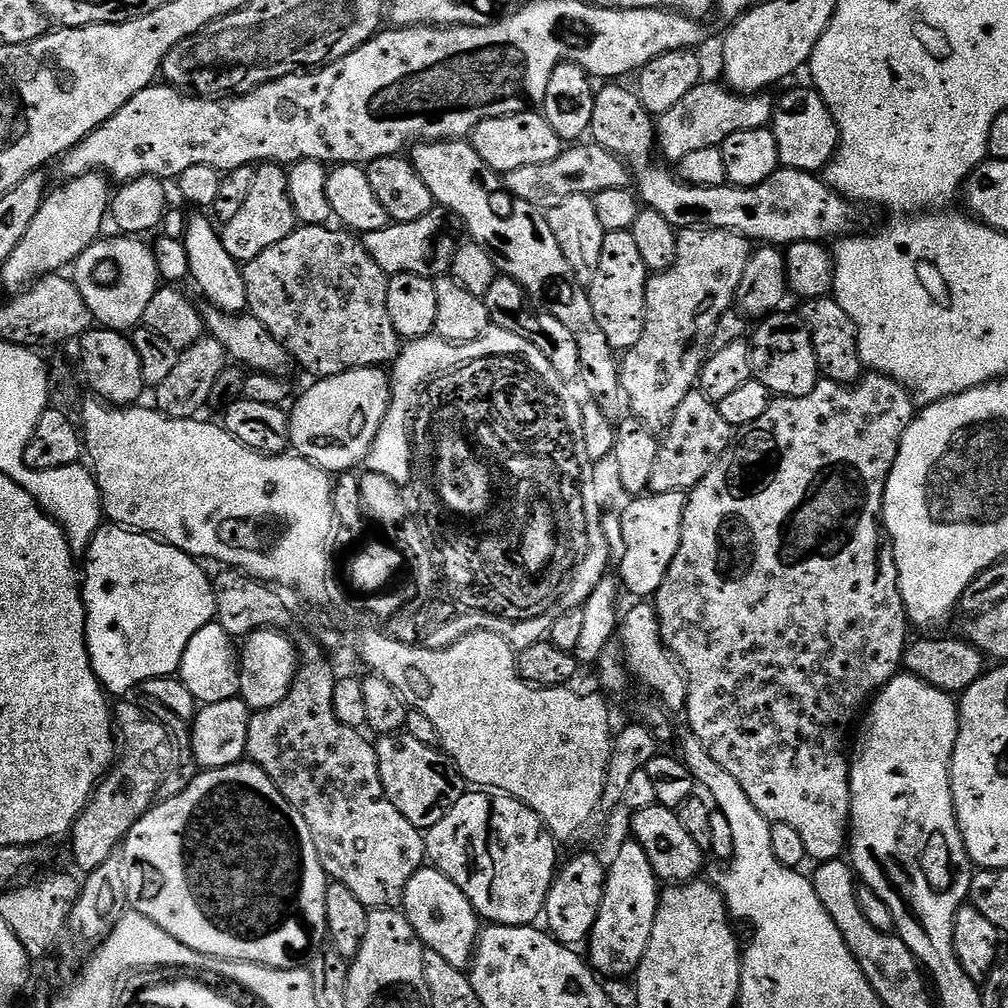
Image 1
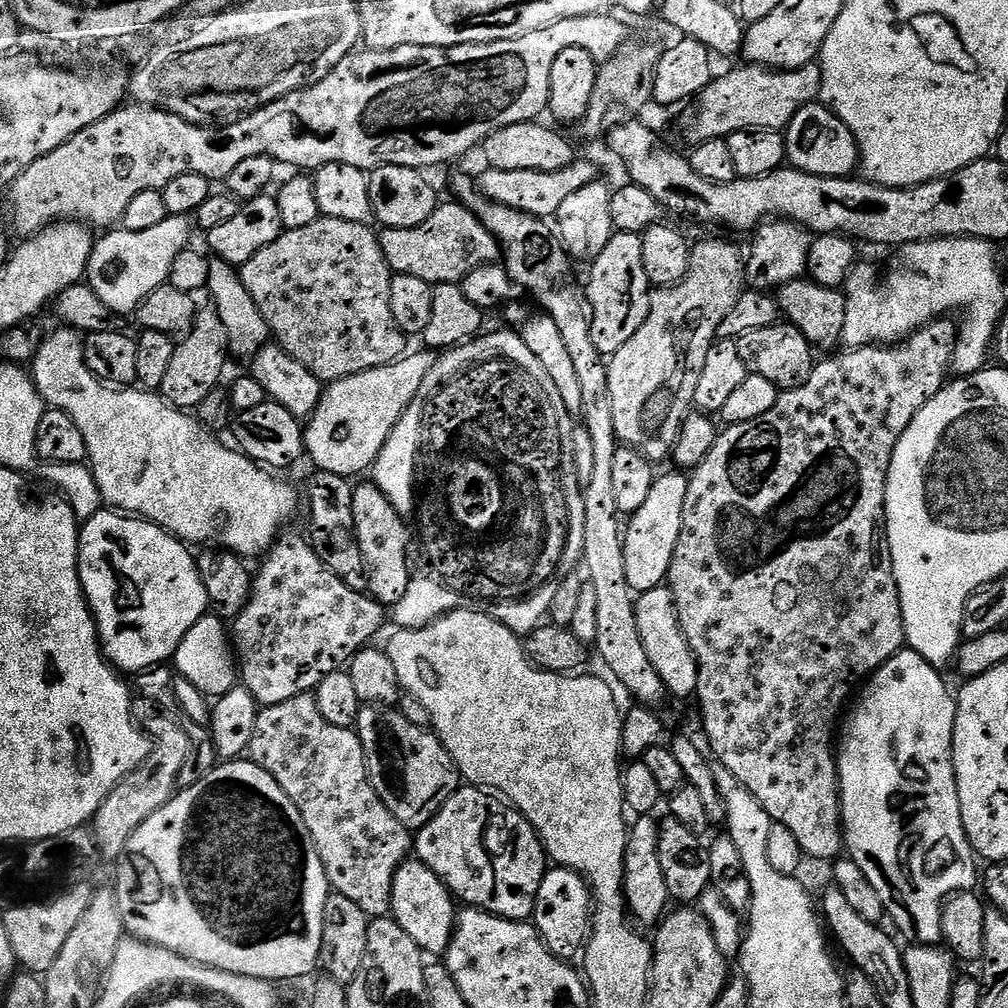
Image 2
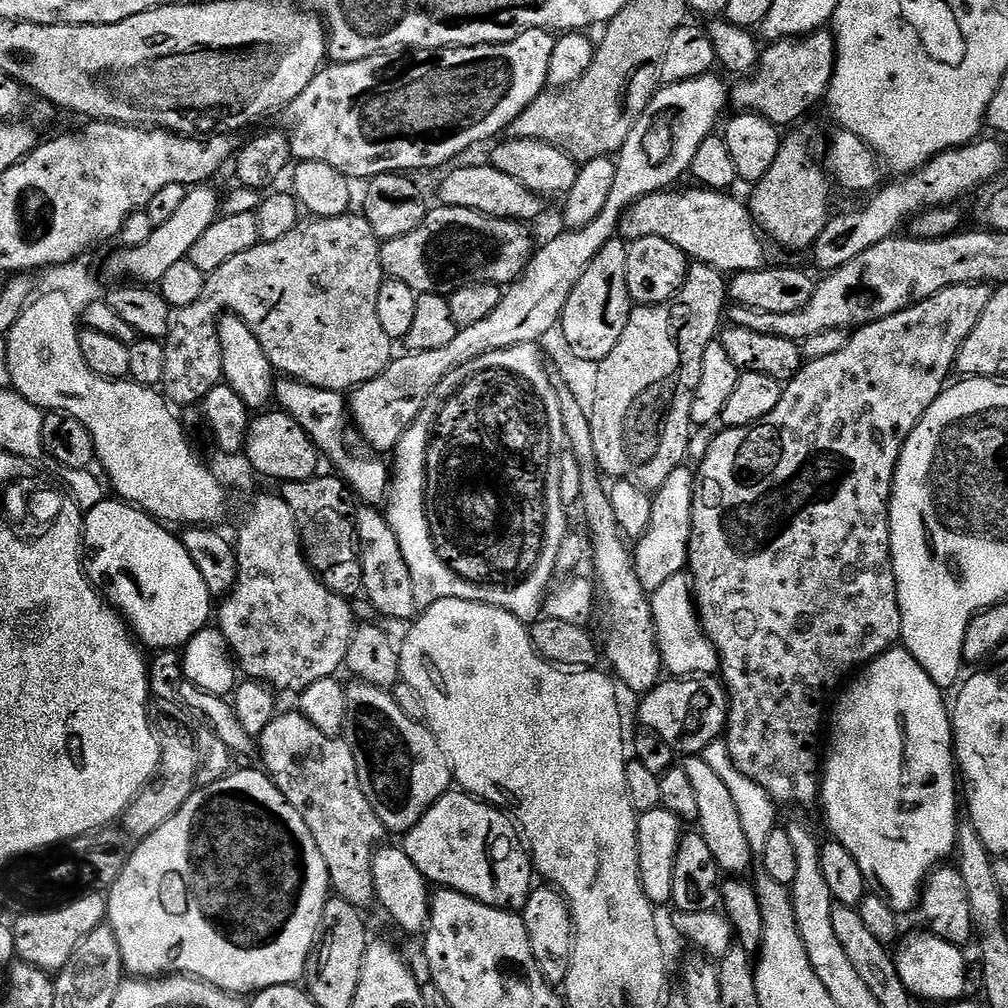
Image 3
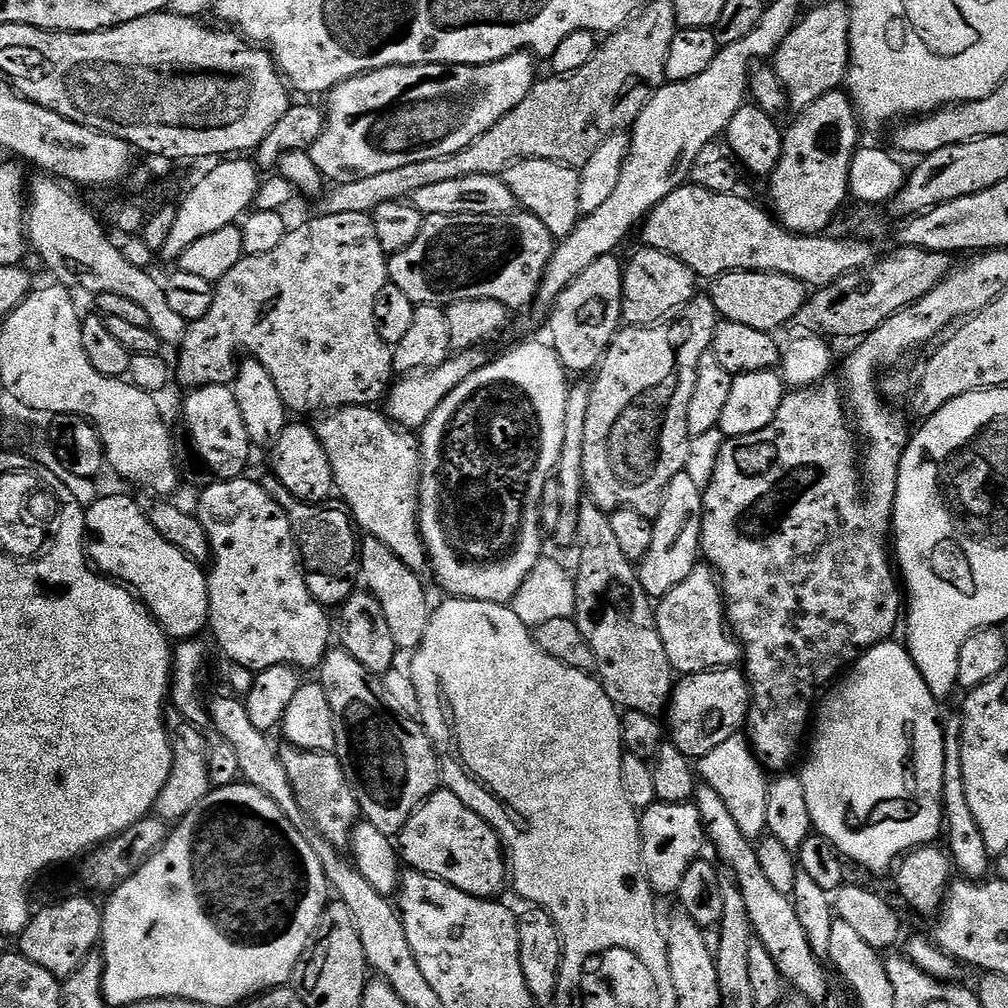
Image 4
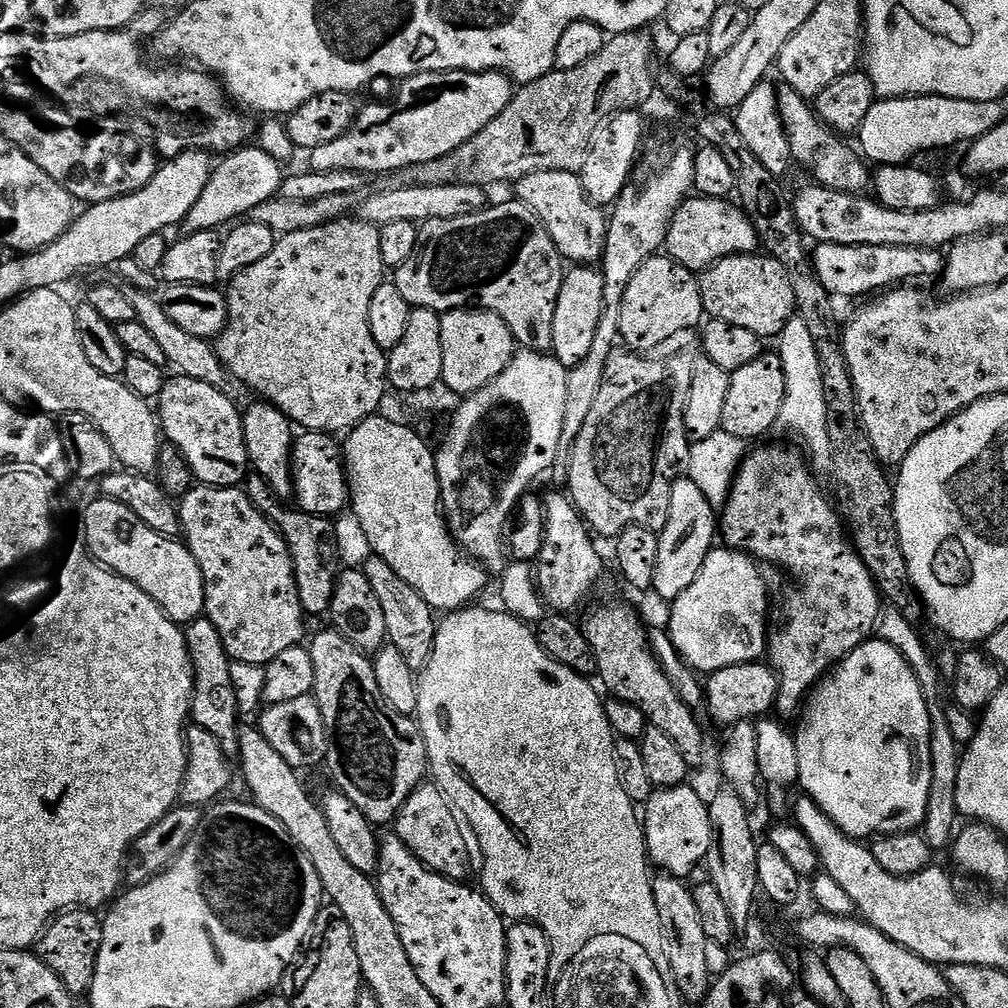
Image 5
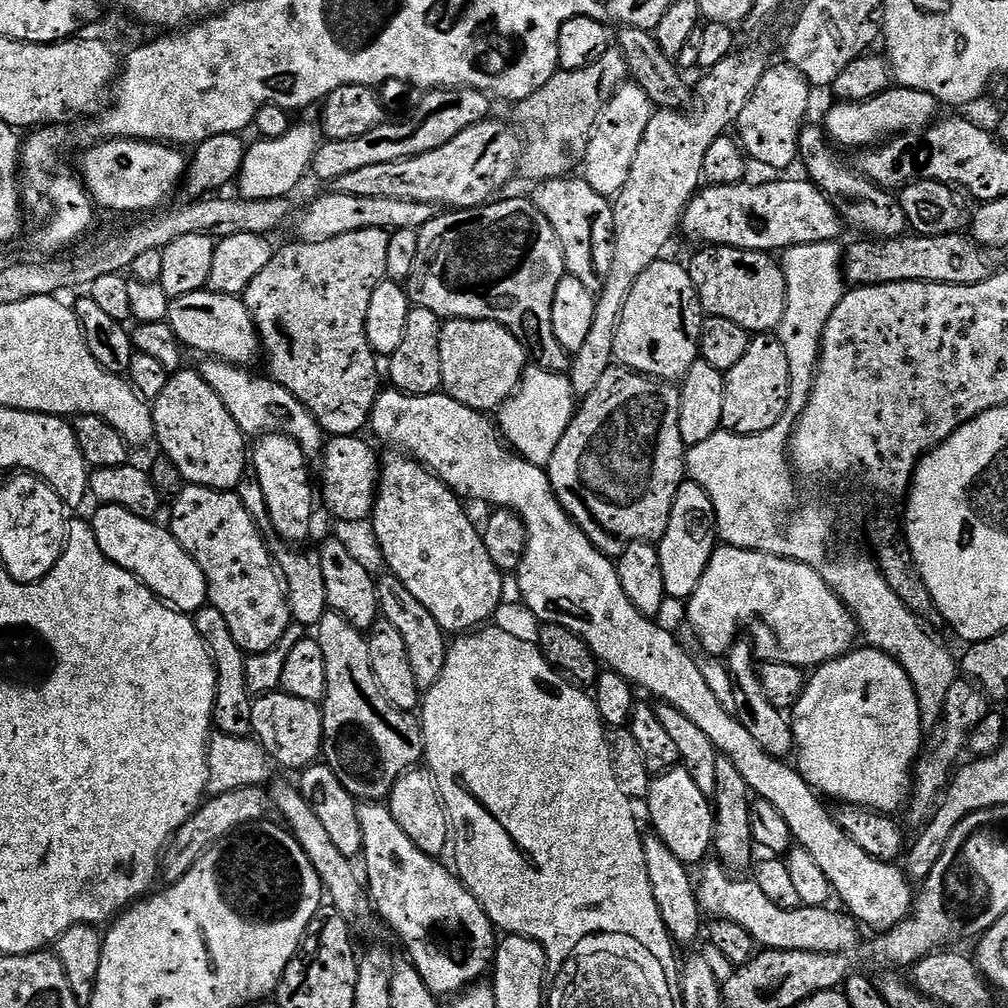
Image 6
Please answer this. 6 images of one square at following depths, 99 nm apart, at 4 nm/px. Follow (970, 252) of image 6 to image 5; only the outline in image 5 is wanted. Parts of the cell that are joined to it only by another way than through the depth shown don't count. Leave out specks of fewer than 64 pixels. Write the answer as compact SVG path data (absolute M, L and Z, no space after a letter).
M816 244L814 251L811 253L810 259L812 261L812 267L816 270L816 277L820 279L822 286L828 291L831 297L839 298L839 296L864 296L860 298L868 298L873 294L883 293L885 290L891 289L893 286L900 286L905 282L916 282L916 279L918 279L919 276L939 277L944 271L944 261L946 256L945 253L938 248L915 248L914 246L842 246L841 244Z

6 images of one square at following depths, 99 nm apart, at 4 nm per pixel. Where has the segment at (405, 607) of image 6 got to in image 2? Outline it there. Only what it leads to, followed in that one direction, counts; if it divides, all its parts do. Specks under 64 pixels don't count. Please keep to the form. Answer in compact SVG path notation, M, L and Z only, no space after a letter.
M365 482L352 489L354 534L362 550L363 575L368 575L367 595L380 604L394 606L406 594L414 572L408 569L408 528L405 517L396 512L375 484Z

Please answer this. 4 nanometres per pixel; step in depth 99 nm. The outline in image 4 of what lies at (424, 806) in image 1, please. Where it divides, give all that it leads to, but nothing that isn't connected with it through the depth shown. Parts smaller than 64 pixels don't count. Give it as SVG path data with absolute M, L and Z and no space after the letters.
M336 646L324 658L318 669L318 683L326 690L330 698L330 710L336 723L335 755L340 757L356 789L360 803L361 817L374 825L382 834L390 838L399 837L406 822L418 811L424 801L438 791L442 784L442 761L437 753L432 737L424 731L419 719L411 720L399 716L394 710L386 707L384 699L386 690L381 677L366 670L358 658L354 658L342 646Z

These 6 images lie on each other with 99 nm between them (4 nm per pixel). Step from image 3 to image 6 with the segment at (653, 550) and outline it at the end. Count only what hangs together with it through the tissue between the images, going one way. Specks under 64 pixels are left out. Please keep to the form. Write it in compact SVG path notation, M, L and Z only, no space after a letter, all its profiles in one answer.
M691 482L681 484L670 514L670 526L666 526L666 534L658 541L665 597L687 601L698 582L702 582L702 574L717 546L716 515L706 490Z

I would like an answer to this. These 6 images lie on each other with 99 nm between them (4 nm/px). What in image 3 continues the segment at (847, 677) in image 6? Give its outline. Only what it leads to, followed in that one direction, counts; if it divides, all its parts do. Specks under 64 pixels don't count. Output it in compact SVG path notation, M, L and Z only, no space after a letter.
M903 646L883 652L847 688L848 693L835 701L836 713L830 716L832 737L827 737L826 748L832 753L822 760L818 800L821 805L824 803L824 820L836 835L835 843L844 844L854 854L854 862L868 879L869 889L895 913L903 914L917 907L930 873L955 851L958 765L954 759L950 708L940 697L941 687L929 679Z

